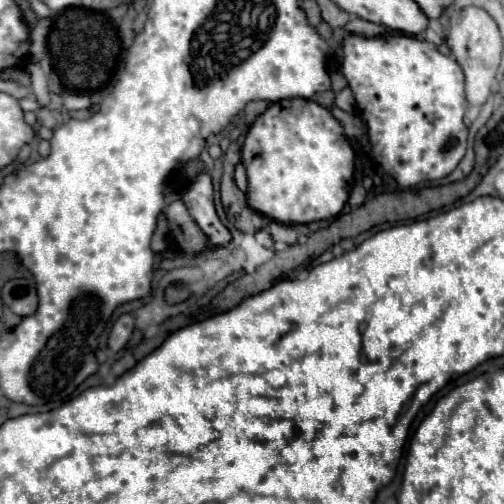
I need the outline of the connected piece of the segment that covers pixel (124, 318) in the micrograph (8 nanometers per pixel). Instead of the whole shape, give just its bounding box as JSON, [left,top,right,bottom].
[108,313,134,353]

